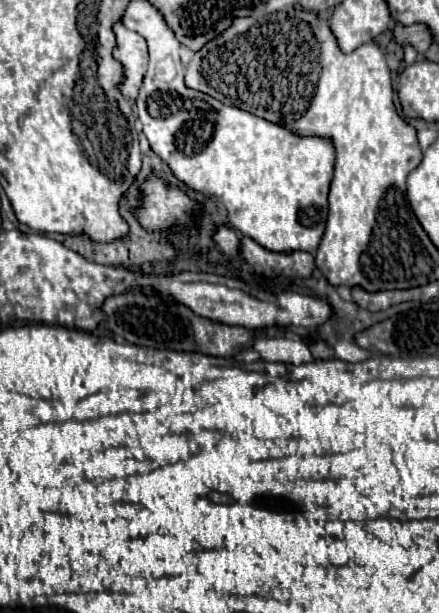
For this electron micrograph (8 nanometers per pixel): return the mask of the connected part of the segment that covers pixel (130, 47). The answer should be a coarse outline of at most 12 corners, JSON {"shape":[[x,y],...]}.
{"shape":[[122,21],[113,24],[113,58],[125,80],[117,88],[135,100],[147,70],[147,43],[130,39]]}

